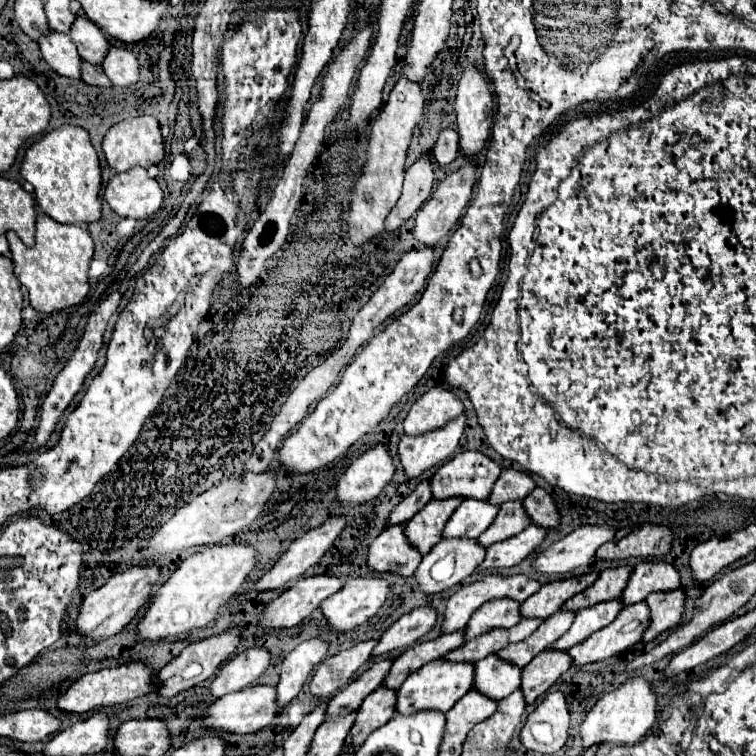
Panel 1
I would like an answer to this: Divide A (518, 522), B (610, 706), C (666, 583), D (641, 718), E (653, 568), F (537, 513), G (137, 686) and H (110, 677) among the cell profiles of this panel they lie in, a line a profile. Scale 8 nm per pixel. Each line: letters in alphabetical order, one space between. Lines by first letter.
A
B D
C E
F
G H

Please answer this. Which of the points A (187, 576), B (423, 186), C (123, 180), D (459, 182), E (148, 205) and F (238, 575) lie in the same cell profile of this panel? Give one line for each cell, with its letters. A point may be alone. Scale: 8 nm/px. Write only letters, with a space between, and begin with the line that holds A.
A F
B
C E
D

